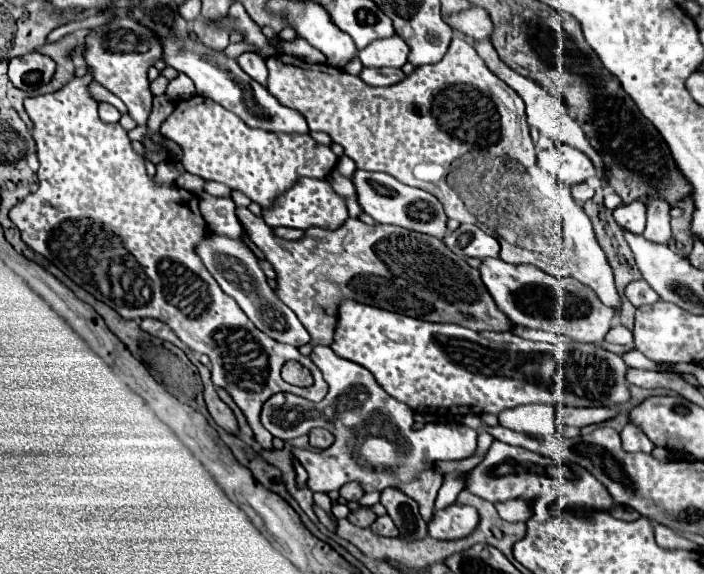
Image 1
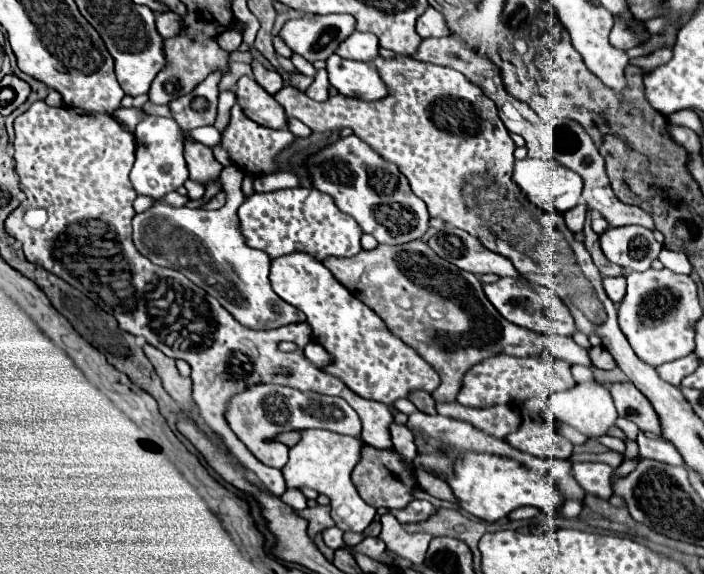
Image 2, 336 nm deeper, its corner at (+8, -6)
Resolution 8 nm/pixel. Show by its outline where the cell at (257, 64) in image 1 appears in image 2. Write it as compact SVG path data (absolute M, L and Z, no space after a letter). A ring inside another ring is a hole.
M240 77L236 85L236 99L242 111L256 123L270 129L286 129L288 117L274 97L264 91L252 77Z

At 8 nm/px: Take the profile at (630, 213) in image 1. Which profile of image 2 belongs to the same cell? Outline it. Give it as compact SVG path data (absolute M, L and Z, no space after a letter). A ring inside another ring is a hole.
M638 225L608 227L600 235L604 255L628 271L646 271L658 257L662 245L654 239L652 231Z

